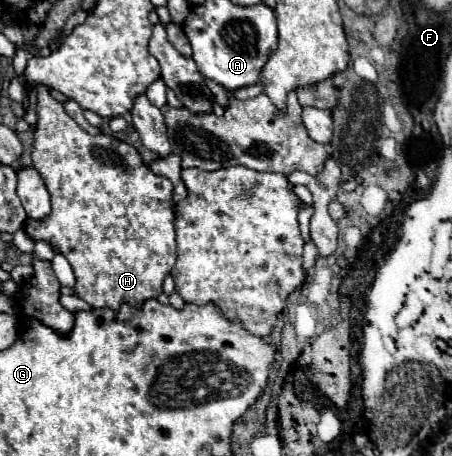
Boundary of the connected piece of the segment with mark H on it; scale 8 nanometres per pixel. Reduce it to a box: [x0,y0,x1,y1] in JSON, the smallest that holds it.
[23,86,177,310]

